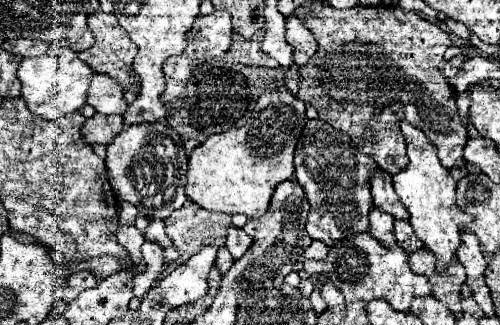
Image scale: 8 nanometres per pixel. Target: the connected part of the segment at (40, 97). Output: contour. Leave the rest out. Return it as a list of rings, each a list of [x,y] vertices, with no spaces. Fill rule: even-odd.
[[[60,40],[60,42],[50,42],[48,52],[42,56],[22,58],[16,76],[22,84],[20,98],[26,102],[28,110],[46,120],[56,120],[70,112],[76,112],[86,104],[86,92],[90,86],[92,68],[78,60],[76,52],[70,50],[66,40]]]

